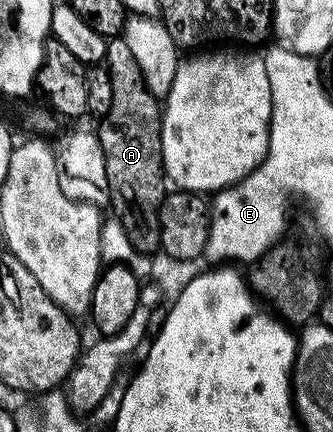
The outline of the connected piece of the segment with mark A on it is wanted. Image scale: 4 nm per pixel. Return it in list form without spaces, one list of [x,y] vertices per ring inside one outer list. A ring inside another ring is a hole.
[[[125,38],[108,40],[103,63],[109,69],[113,97],[111,109],[100,120],[101,128],[96,128],[95,134],[106,162],[108,206],[113,209],[112,218],[121,223],[134,252],[149,257],[153,255],[152,251],[161,251],[161,226],[157,215],[167,194],[167,176],[161,156],[163,107],[158,96],[147,89],[143,69],[139,69],[139,61],[135,61]]]

